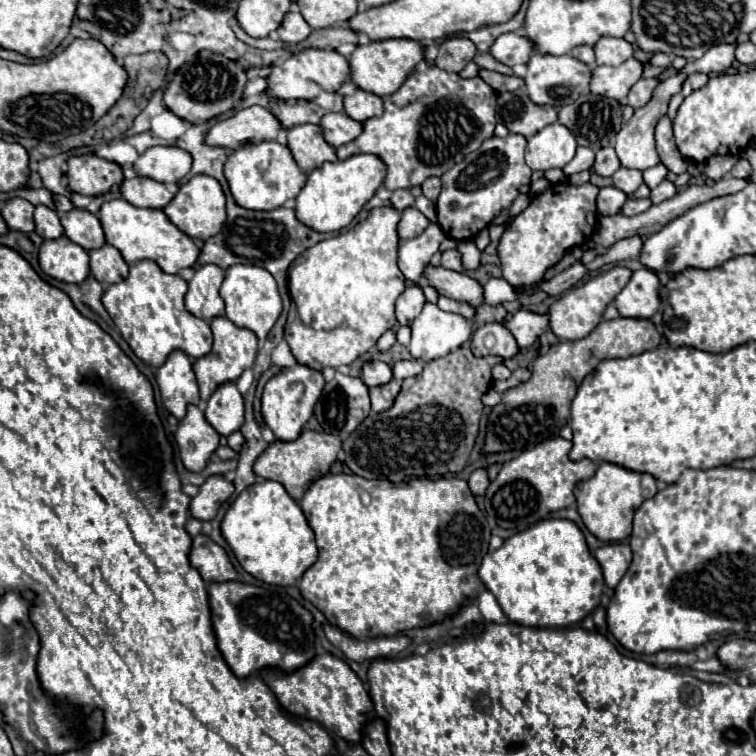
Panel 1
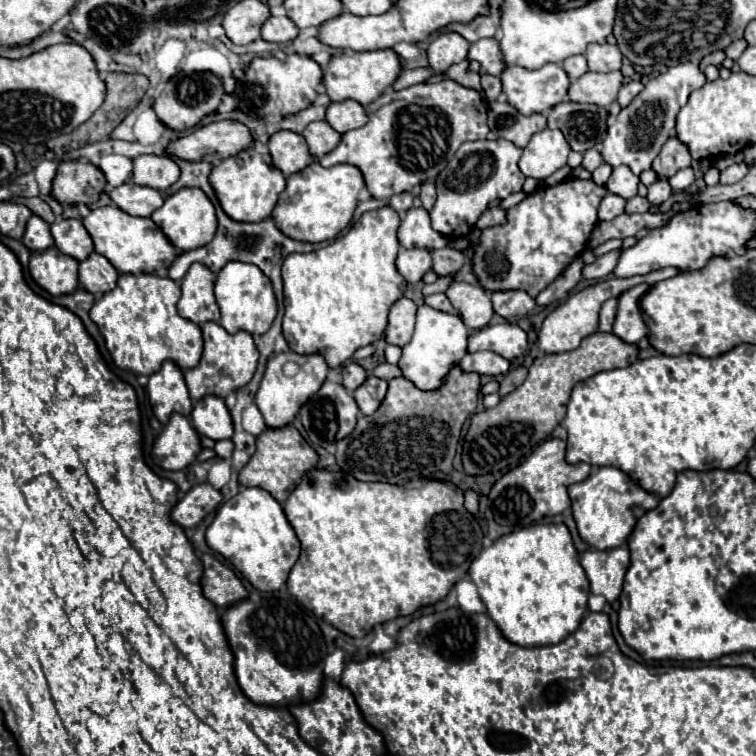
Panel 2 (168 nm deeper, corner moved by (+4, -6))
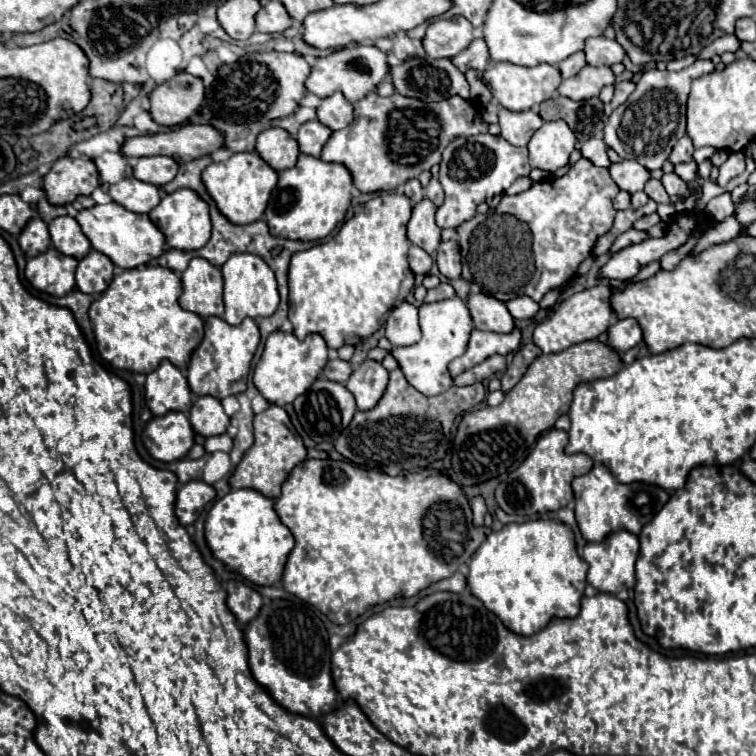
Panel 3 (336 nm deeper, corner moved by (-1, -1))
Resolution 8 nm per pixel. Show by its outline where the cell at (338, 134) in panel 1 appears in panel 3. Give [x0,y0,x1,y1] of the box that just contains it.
[296,121,332,157]

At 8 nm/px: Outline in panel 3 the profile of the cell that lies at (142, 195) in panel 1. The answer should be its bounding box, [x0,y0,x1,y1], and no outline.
[110,177,162,213]

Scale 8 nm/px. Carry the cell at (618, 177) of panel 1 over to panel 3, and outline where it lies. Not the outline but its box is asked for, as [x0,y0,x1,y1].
[608,161,650,193]

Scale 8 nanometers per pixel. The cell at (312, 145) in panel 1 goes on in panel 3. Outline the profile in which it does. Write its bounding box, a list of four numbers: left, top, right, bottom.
[256,129,300,171]

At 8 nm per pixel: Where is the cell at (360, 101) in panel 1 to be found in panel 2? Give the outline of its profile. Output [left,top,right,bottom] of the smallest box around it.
[325,100,365,134]

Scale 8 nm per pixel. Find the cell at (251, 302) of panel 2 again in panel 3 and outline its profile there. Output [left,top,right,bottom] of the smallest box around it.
[224,253,278,325]

